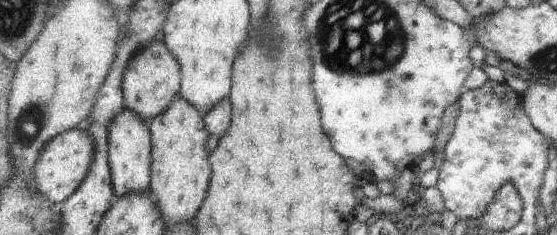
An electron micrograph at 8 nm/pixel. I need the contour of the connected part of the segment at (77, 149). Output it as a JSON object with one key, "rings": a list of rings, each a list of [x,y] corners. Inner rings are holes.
{"rings":[[[72,128],[45,145],[41,161],[35,166],[36,187],[56,205],[62,205],[78,191],[95,158],[95,141],[87,130]]]}

